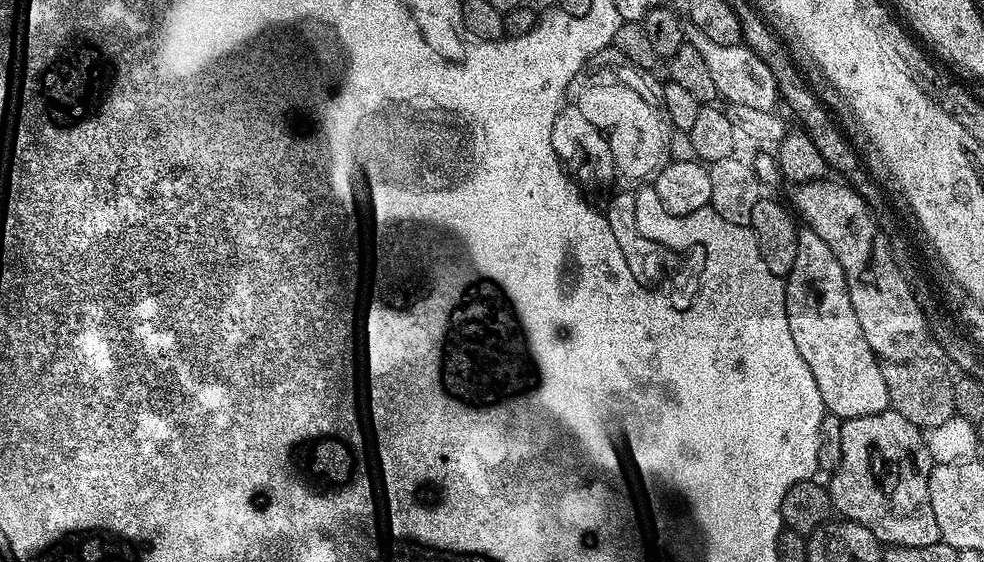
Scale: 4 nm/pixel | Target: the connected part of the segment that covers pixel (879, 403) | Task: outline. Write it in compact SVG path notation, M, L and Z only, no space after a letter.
M801 227L796 237L798 258L794 258L794 266L784 285L786 314L790 322L790 334L794 334L794 338L801 345L820 344L818 379L825 409L831 415L840 417L841 421L889 411L886 378L882 378L882 364L874 350L870 350L870 342L866 342L866 334L862 334L862 326L858 326L858 314L854 314L854 306L850 306L848 279L842 270L842 262L834 258L834 250L830 250L830 246L826 246L826 242L822 242L822 238L814 234L814 230Z

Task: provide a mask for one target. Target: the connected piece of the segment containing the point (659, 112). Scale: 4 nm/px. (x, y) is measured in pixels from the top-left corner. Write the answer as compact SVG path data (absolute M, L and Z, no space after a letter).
M620 63L622 64L596 64L588 71L588 76L580 76L580 80L574 78L576 84L569 88L574 93L575 100L580 100L578 107L584 108L584 115L594 122L594 126L603 129L614 167L628 176L648 182L672 160L670 138L674 129L664 105L661 85L656 85L651 80L651 75L645 74L632 63Z

